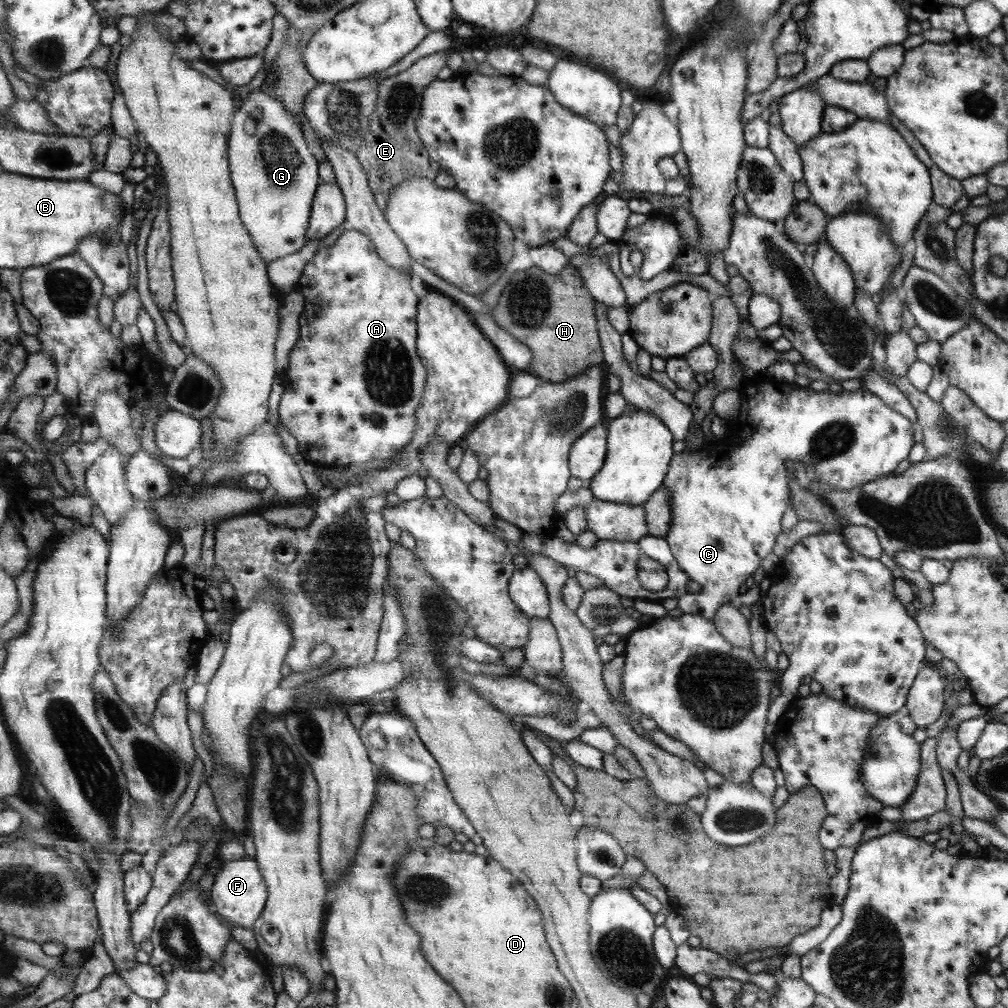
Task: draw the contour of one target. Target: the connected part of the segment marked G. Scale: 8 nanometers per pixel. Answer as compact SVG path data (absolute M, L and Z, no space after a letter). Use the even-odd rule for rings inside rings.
M261 91L247 94L232 120L228 151L231 178L243 222L265 264L297 252L306 242L310 208L317 190L317 162L297 128L286 105Z

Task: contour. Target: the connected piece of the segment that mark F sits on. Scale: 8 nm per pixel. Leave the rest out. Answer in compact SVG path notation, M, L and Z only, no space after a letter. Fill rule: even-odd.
M244 856L239 861L225 862L221 873L214 878L211 897L218 917L243 928L253 929L257 920L261 918L269 898L268 885L263 879L262 870L256 858L252 860Z

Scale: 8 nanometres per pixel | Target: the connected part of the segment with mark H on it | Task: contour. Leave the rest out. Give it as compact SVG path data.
M565 265L552 275L532 266L508 274L511 274L507 276L509 282L503 286L490 315L499 328L507 328L507 334L523 340L523 344L531 348L531 356L535 356L531 374L541 383L559 383L573 379L587 368L606 365L595 325L594 300L582 284L577 269Z

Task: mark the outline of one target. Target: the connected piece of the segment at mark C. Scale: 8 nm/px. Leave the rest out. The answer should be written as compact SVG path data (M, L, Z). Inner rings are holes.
M766 375L762 379L756 377L746 383L742 382L742 387L738 391L741 408L739 408L739 414L735 418L726 421L727 435L714 442L705 441L698 450L688 451L687 448L684 448L680 452L673 453L670 460L670 470L667 472L662 484L668 490L668 495L670 496L670 519L665 539L675 560L678 561L679 568L686 573L690 580L697 582L701 586L699 592L687 592L677 598L676 608L684 614L698 615L706 618L707 621L713 621L715 612L718 611L723 603L727 603L737 597L739 586L747 580L747 576L751 576L759 568L761 558L765 558L771 552L777 536L782 533L782 514L790 506L791 498L789 486L787 486L787 476L795 462L803 465L806 475L815 483L827 485L829 488L838 488L839 490L851 490L893 474L896 466L908 457L907 454L910 454L911 447L913 447L912 422L907 417L901 416L901 414L889 408L886 402L881 401L875 394L869 393L863 390L863 388L859 388L854 392L844 390L841 393L831 393L828 390L812 392L808 387L800 387L791 383L778 383Z

